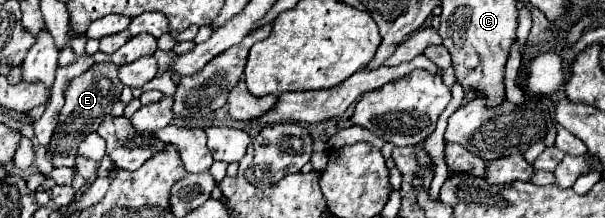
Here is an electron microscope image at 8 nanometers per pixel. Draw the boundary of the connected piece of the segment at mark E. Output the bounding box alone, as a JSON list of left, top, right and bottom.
[50,61,124,167]

